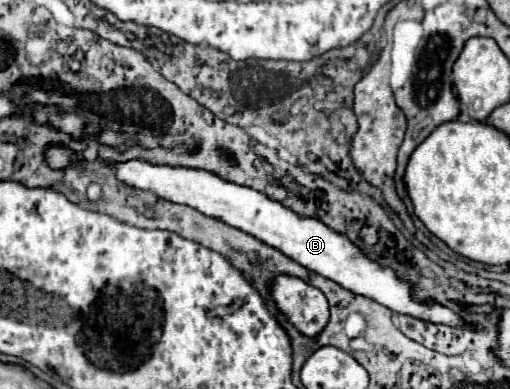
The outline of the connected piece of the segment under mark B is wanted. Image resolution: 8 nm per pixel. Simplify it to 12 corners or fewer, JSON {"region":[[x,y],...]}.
{"region":[[143,159],[129,187],[251,233],[391,311],[465,325],[345,235],[205,169]]}

